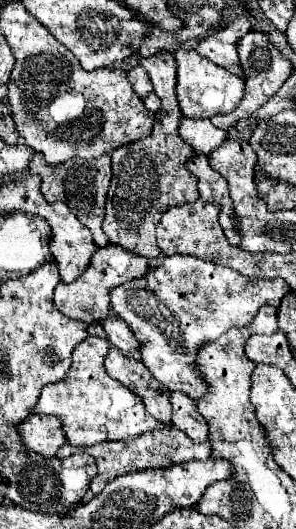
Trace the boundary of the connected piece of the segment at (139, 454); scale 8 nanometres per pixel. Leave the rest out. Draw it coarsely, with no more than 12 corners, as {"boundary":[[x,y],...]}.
{"boundary":[[176,427],[84,451],[98,465],[90,491],[144,469],[210,457]]}

